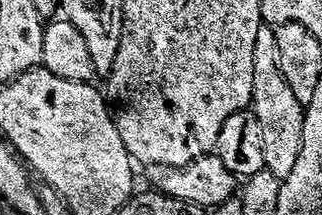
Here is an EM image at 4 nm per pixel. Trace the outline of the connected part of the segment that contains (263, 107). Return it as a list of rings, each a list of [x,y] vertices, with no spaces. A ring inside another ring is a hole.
[[[264,22],[260,23],[257,42],[253,42],[253,94],[249,108],[255,113],[257,122],[261,122],[264,169],[282,182],[289,174],[289,170],[293,170],[297,154],[301,150],[305,105],[297,102],[293,90],[289,90],[289,82],[285,82],[279,64],[275,61],[276,58],[277,38],[274,27]]]

